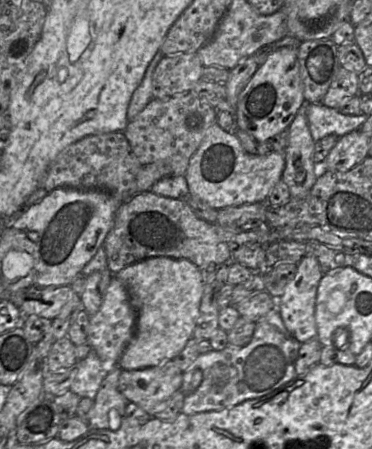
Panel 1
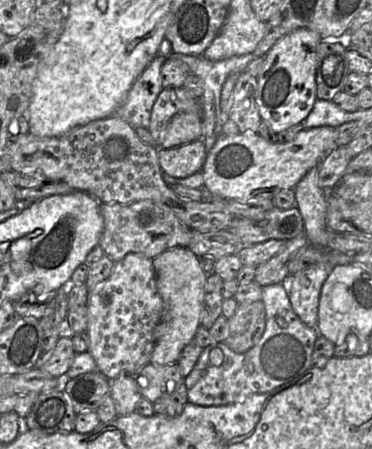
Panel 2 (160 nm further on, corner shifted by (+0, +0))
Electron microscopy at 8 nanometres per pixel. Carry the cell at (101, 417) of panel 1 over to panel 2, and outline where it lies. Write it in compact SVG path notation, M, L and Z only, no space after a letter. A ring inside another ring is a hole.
M121 371L116 378L111 380L110 396L114 401L118 416L135 412L138 402L142 399L135 375L129 371Z

